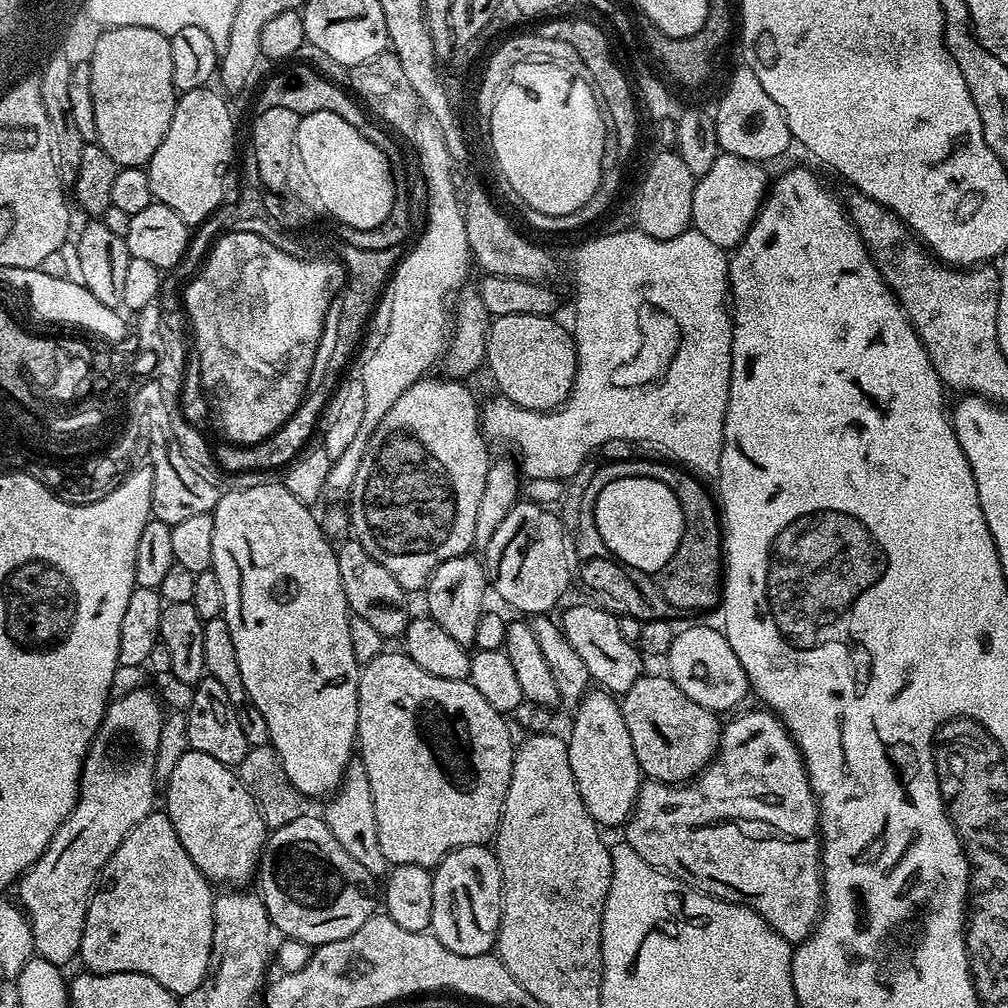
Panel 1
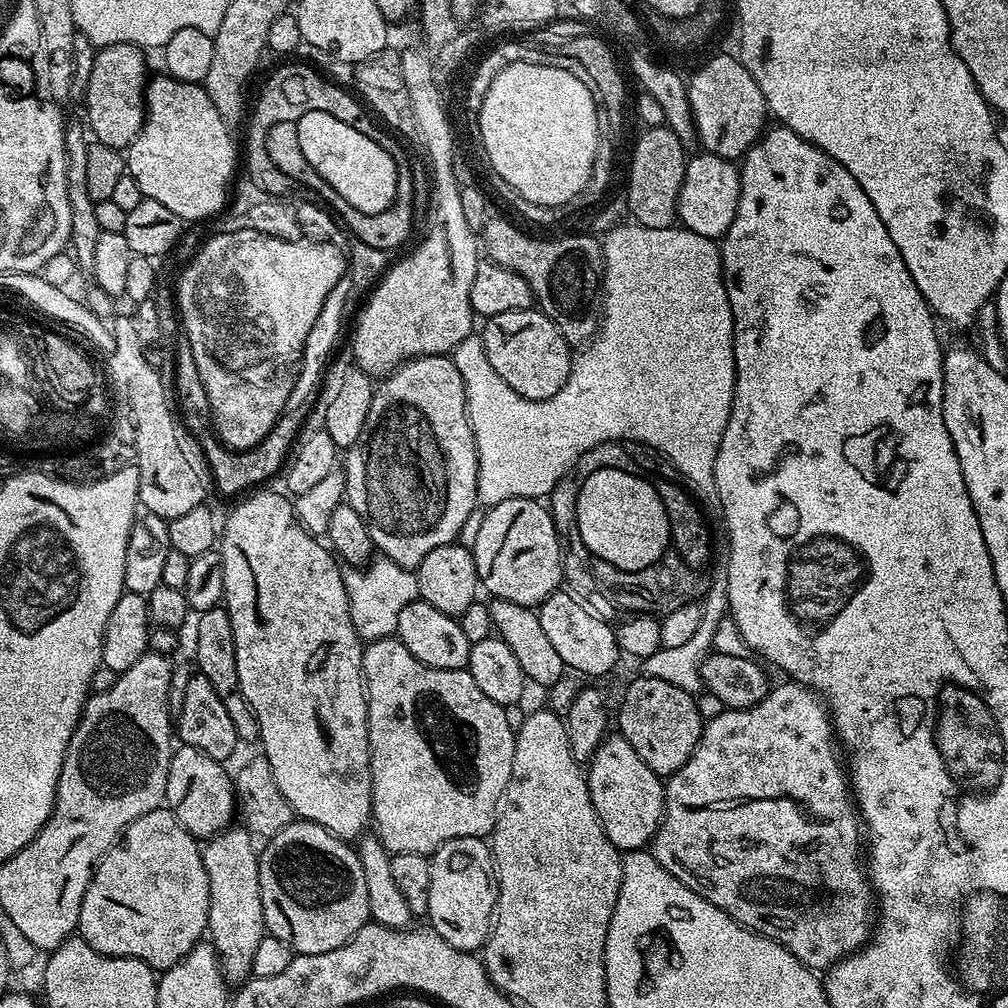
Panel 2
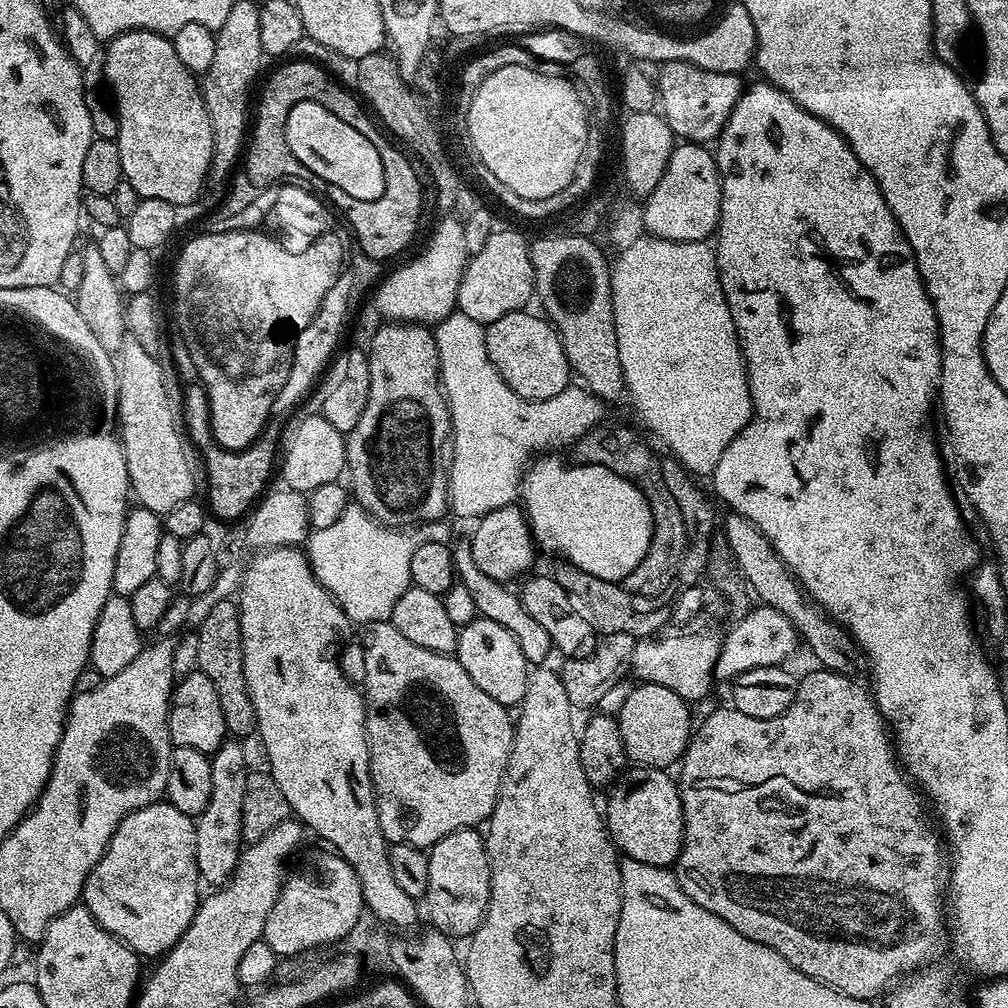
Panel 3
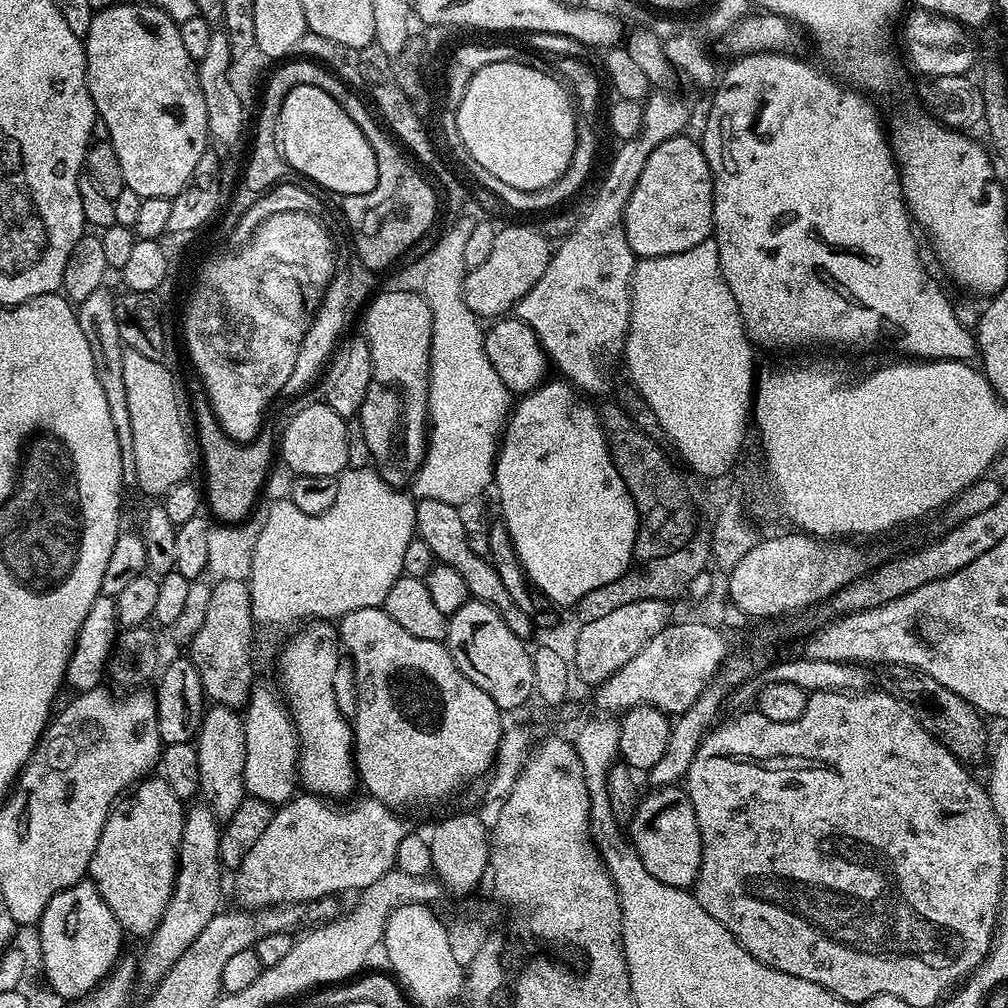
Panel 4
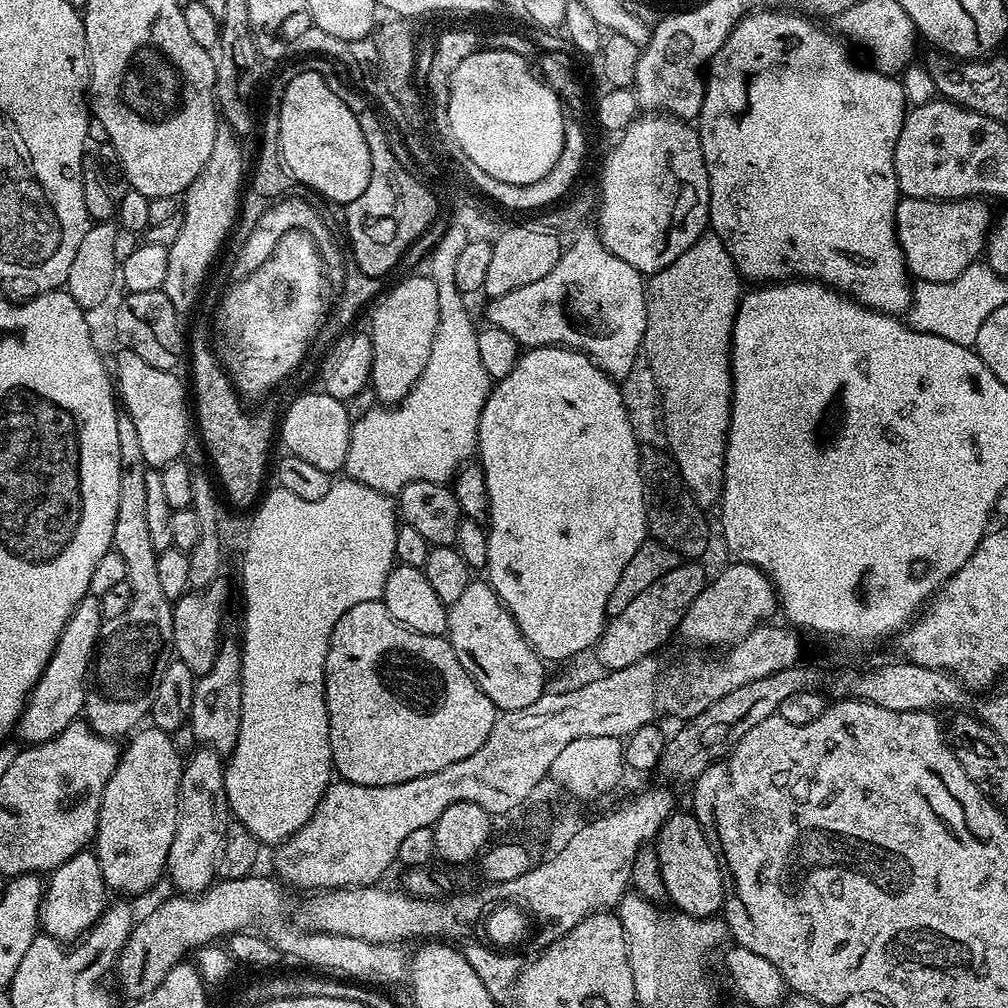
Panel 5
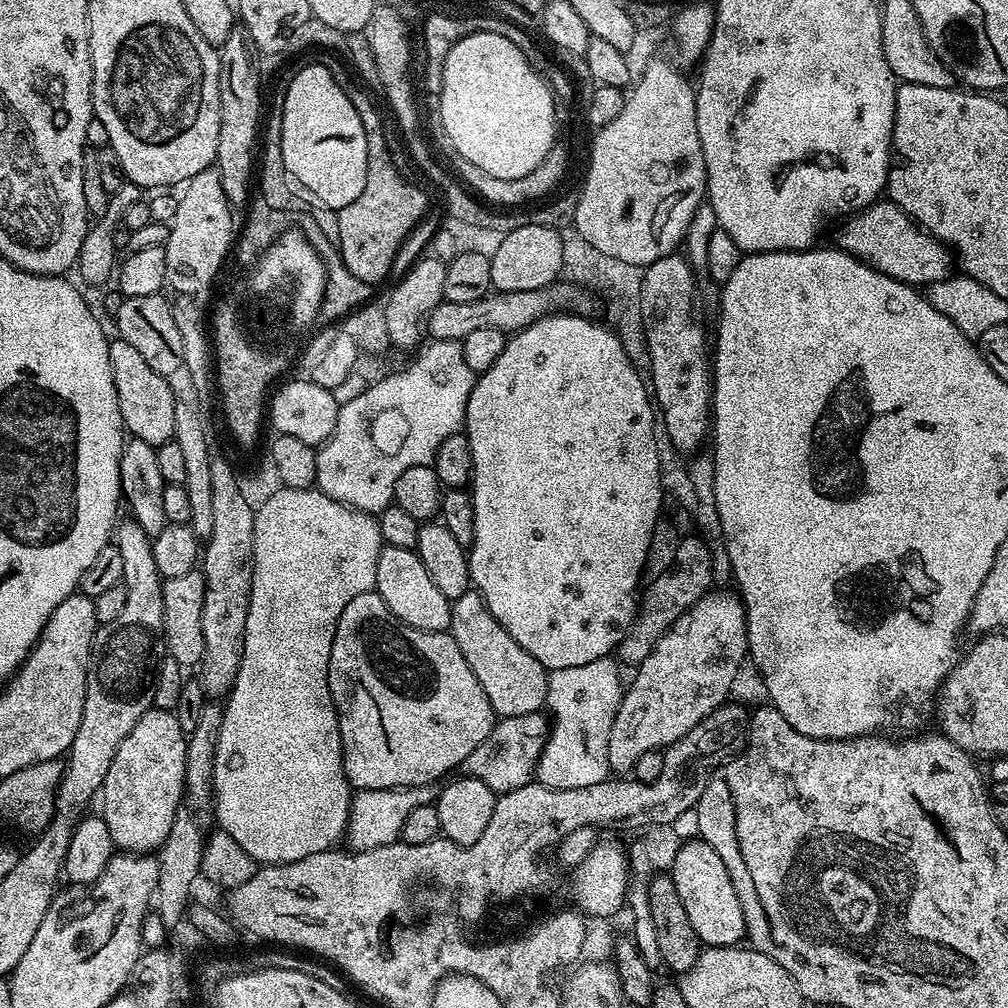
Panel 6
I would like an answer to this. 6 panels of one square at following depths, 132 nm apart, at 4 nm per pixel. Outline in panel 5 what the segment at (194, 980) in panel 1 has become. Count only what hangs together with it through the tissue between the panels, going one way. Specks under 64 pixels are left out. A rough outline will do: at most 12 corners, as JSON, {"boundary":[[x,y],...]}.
{"boundary":[[169,733],[123,745],[94,851],[113,893],[165,875],[184,760]]}

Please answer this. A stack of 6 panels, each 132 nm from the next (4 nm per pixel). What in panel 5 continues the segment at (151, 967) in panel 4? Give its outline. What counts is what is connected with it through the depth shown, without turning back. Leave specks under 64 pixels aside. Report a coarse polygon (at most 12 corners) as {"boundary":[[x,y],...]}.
{"boundary":[[221,753],[184,760],[167,879],[217,879],[230,809]]}

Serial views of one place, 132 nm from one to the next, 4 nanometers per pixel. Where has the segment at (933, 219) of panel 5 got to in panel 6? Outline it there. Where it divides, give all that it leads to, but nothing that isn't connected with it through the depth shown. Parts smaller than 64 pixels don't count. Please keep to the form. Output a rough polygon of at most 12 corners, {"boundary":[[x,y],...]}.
{"boundary":[[890,199],[841,224],[839,247],[903,284],[953,271],[948,245]]}

